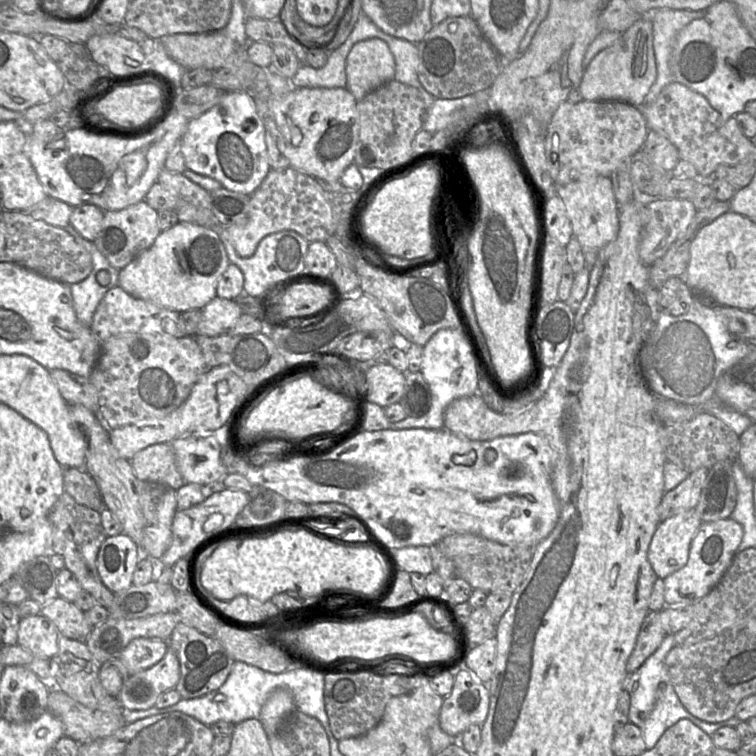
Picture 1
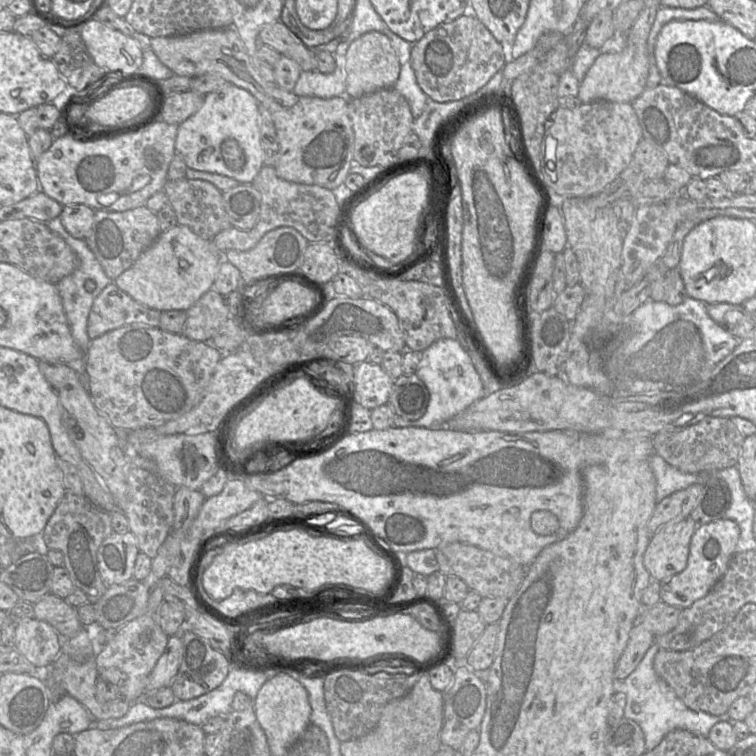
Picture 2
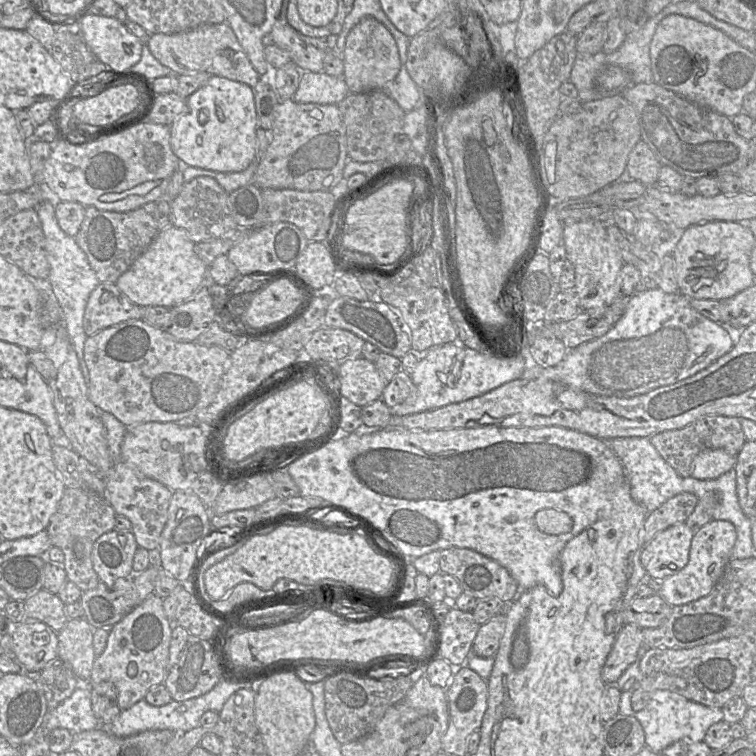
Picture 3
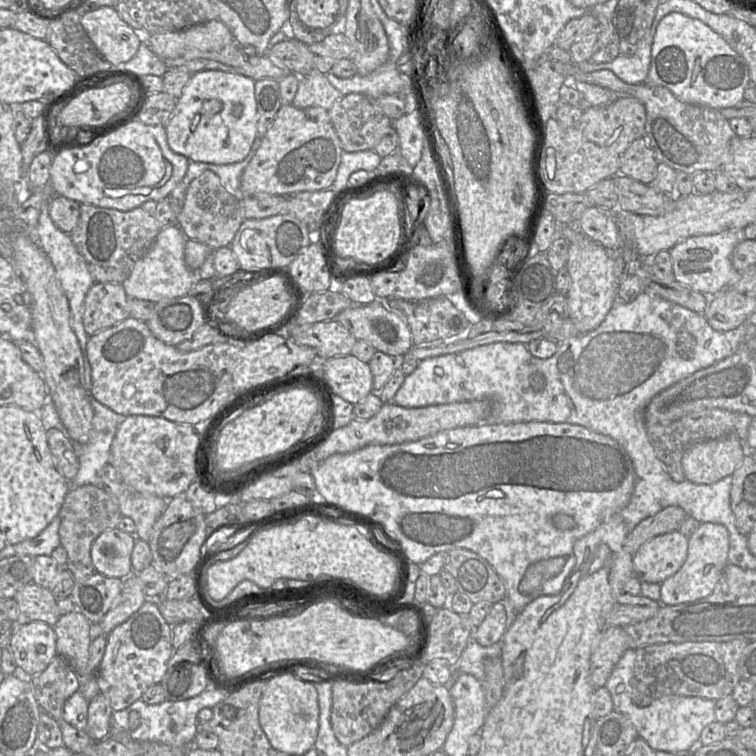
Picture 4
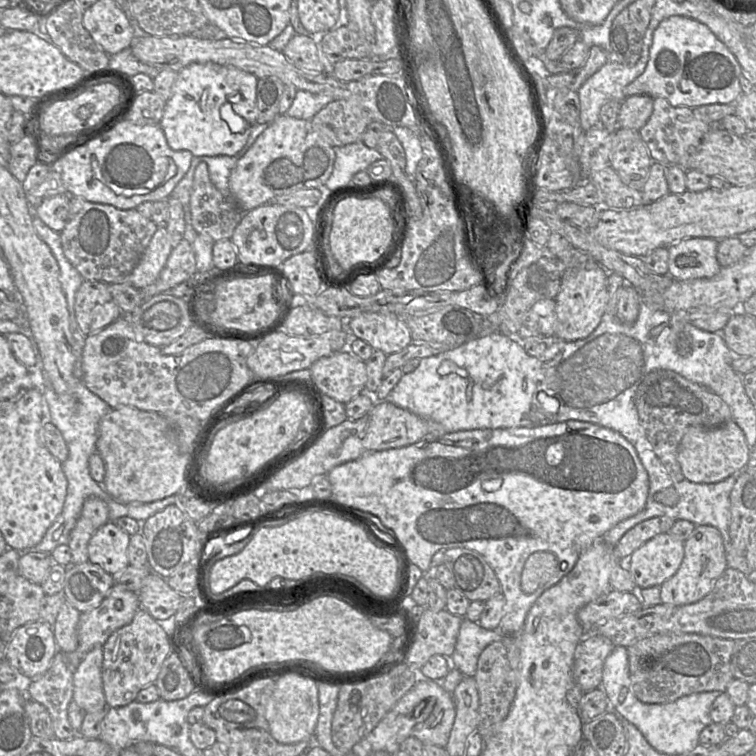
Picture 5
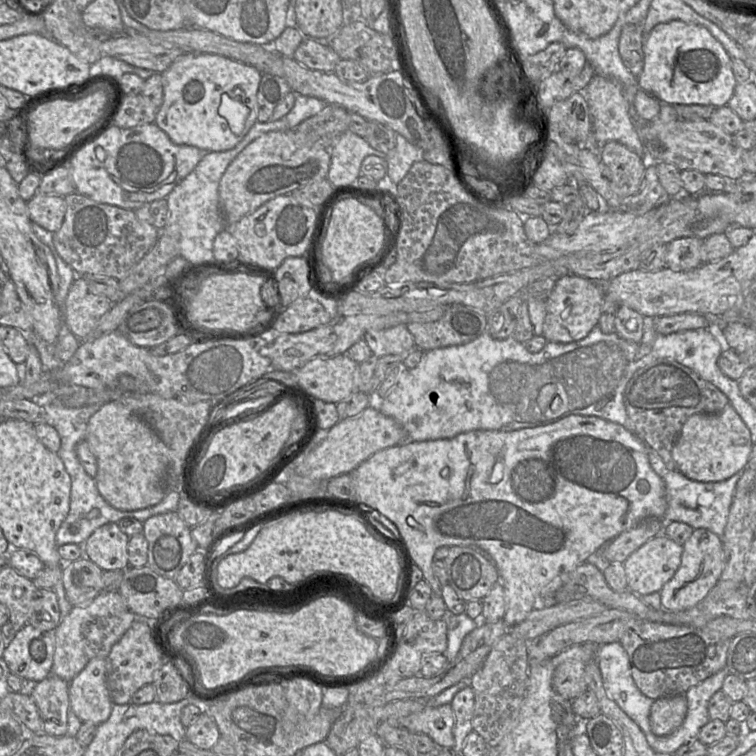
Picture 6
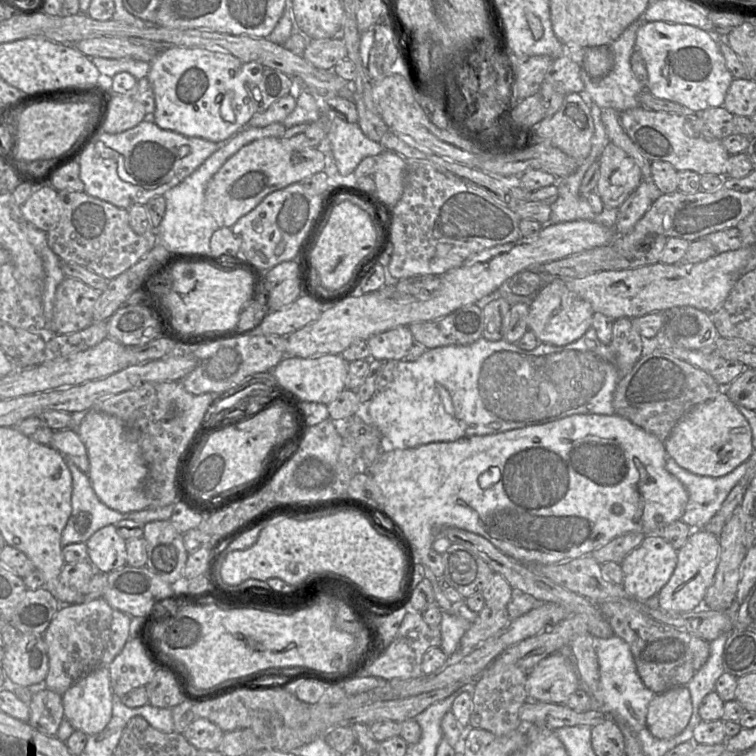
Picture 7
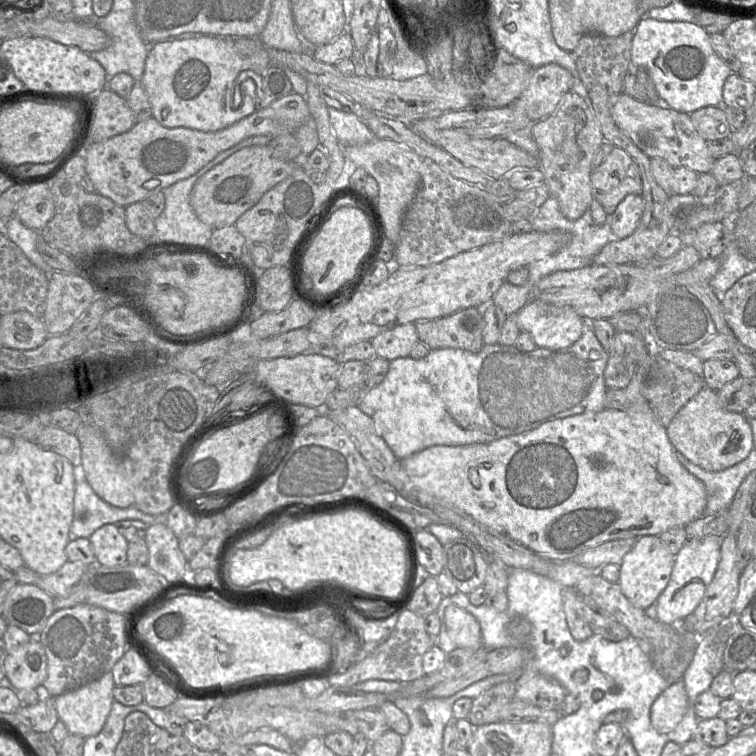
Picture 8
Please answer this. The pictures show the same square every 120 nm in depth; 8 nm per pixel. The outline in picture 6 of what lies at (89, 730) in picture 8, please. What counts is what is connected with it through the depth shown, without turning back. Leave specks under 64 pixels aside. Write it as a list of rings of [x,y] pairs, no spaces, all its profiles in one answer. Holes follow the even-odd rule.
[[[91,659],[69,683],[70,710],[82,721],[100,725],[110,717],[112,700],[106,685],[106,659]]]

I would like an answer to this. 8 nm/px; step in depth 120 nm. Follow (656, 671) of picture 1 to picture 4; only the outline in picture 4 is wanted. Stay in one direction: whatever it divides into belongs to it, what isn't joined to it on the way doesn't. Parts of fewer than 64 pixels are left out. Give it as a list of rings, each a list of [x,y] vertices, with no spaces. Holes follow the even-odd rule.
[[[627,649],[613,668],[605,687],[608,689],[613,710],[627,717],[635,726],[639,737],[658,751],[671,754],[690,753],[700,744],[700,736],[705,727],[716,721],[716,700],[694,696],[667,695],[654,700],[647,707],[639,707],[632,700],[631,681],[634,675],[636,649]],[[624,684],[624,691],[618,693],[617,686]]]

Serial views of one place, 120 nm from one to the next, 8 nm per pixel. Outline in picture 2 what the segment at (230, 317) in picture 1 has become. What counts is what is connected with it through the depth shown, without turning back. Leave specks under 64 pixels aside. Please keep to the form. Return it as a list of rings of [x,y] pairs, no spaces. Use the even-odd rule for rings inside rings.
[[[211,288],[186,310],[182,335],[196,341],[210,342],[229,317],[230,310],[224,297]]]

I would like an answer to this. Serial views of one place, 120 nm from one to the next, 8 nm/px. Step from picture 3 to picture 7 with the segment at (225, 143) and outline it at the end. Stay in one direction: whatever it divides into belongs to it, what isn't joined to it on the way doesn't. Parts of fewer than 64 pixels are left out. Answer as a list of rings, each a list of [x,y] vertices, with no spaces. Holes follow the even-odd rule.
[[[181,47],[160,51],[147,76],[155,97],[151,120],[186,137],[227,142],[257,112],[259,95],[252,96],[248,89],[260,83],[264,69],[257,62],[244,63],[230,53]]]

